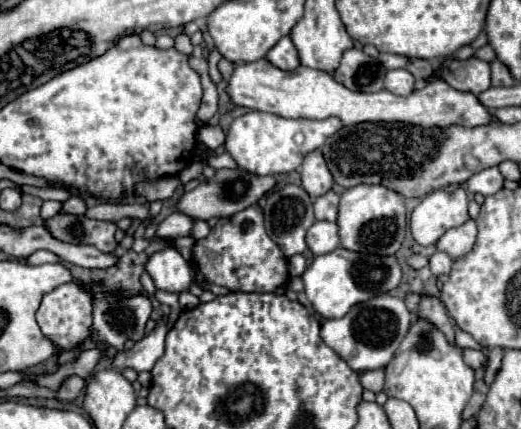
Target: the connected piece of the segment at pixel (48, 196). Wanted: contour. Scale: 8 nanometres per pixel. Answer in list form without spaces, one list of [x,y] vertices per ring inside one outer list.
[[[22,185],[20,186],[22,194],[31,194],[41,198],[43,201],[56,200],[60,202],[66,201],[70,196],[70,190],[65,187],[50,186],[47,188],[38,188],[34,186]]]

